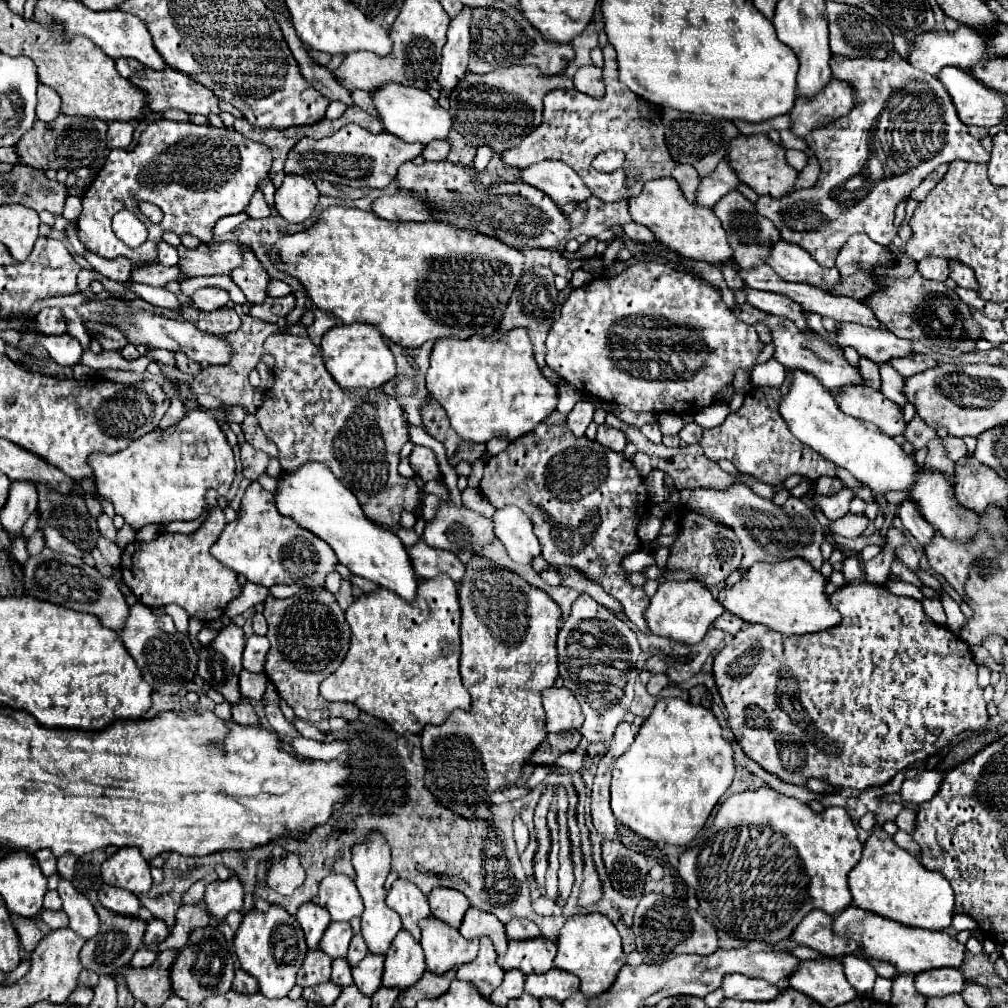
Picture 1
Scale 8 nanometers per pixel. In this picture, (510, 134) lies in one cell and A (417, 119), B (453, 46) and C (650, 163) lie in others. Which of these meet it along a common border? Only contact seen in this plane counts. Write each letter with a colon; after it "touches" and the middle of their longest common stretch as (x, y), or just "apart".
A: touches (450, 119)
B: touches (459, 81)
C: touches (541, 117)

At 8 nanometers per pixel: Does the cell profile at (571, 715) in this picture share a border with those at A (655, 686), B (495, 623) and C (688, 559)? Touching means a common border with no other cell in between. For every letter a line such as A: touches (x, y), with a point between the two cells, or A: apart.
A: apart
B: touches (544, 708)
C: apart

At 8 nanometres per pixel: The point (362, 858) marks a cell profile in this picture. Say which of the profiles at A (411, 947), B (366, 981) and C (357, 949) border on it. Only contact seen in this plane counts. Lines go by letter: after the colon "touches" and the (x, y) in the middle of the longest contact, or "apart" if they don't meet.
A: touches (392, 941)
B: touches (376, 954)
C: touches (364, 942)

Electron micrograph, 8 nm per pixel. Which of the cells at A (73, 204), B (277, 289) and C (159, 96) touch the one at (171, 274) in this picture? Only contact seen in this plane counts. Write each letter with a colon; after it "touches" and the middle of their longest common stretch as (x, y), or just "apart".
A: apart
B: apart
C: apart

